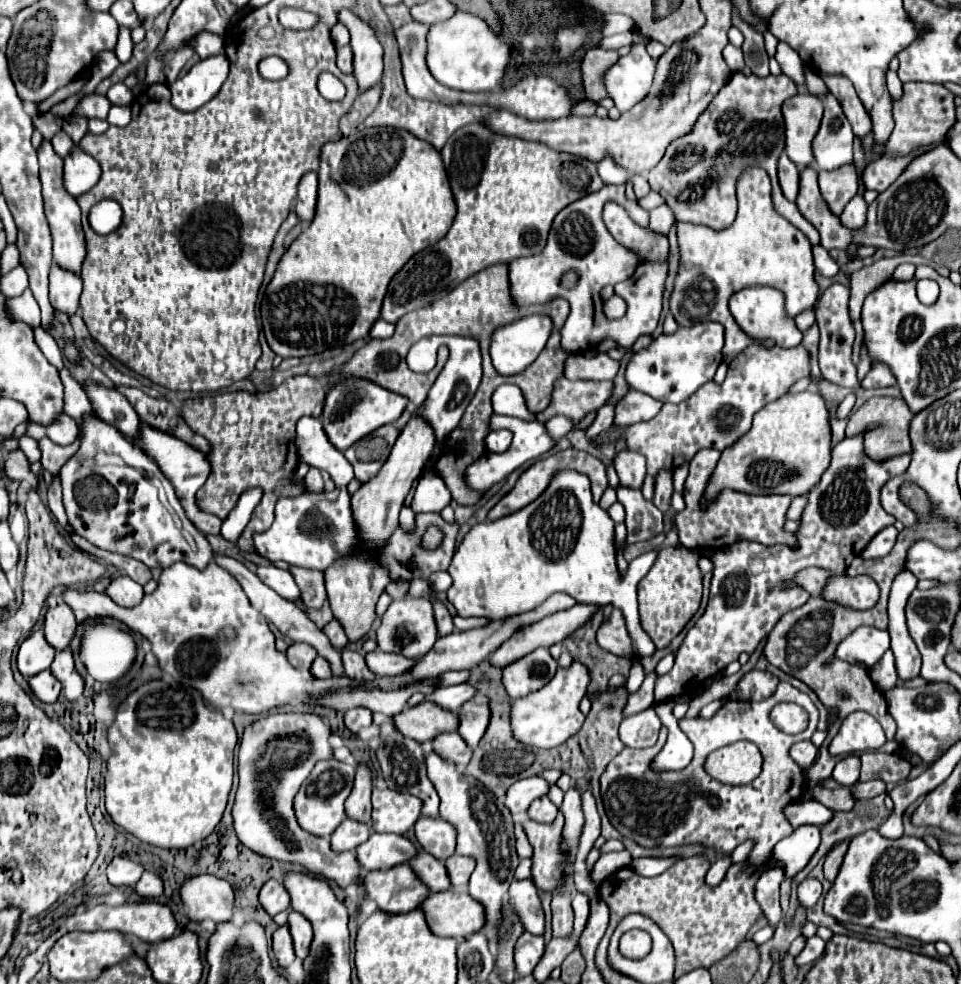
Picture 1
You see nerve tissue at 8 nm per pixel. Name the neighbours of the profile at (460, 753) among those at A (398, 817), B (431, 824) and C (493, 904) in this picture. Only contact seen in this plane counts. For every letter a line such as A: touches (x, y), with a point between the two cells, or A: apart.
A: apart
B: apart
C: touches (446, 758)

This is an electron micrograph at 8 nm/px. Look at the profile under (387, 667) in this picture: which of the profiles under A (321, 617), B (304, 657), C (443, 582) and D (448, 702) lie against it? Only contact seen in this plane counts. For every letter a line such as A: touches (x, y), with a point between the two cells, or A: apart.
A: apart
B: apart
C: apart
D: apart

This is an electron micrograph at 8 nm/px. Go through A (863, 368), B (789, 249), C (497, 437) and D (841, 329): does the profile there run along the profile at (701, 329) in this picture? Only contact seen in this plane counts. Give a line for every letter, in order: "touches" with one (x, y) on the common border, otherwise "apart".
A: apart
B: touches (715, 321)
C: apart
D: apart

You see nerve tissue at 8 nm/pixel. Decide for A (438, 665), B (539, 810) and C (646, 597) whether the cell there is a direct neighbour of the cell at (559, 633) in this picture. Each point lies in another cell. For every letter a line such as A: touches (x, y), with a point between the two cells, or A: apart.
A: touches (531, 624)
B: apart
C: apart

